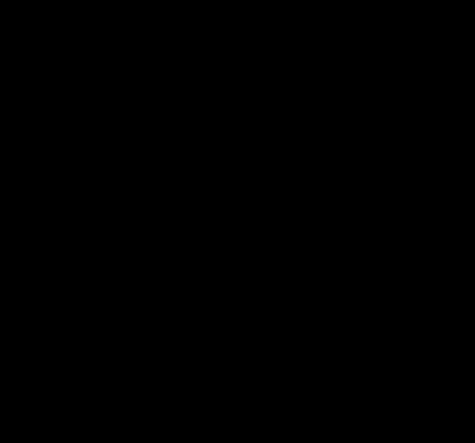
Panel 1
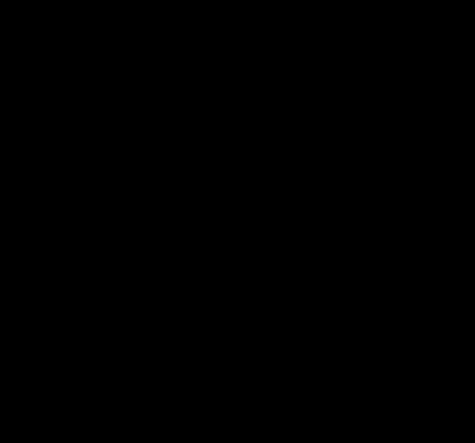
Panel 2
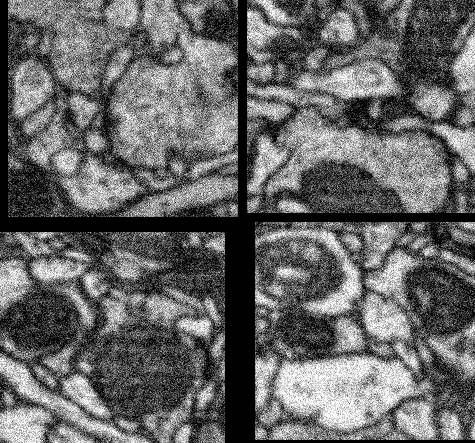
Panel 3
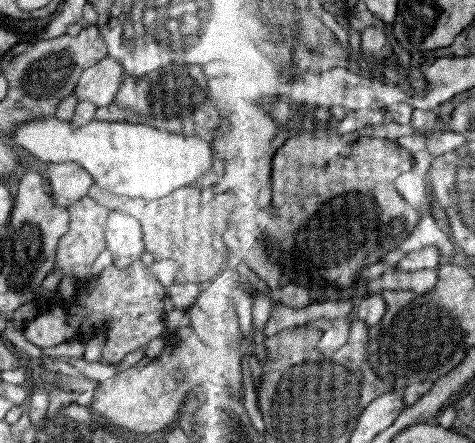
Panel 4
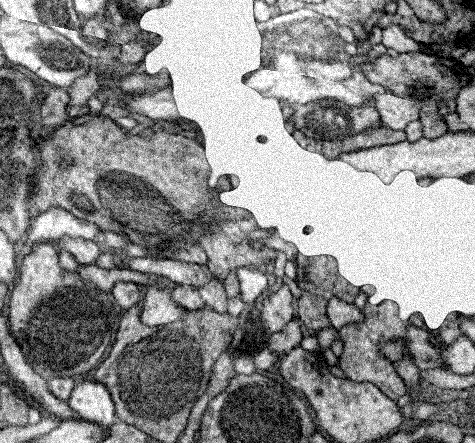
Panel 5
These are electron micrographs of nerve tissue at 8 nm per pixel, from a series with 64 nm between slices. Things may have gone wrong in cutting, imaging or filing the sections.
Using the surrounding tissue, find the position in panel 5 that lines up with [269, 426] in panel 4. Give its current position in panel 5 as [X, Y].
[201, 393]

